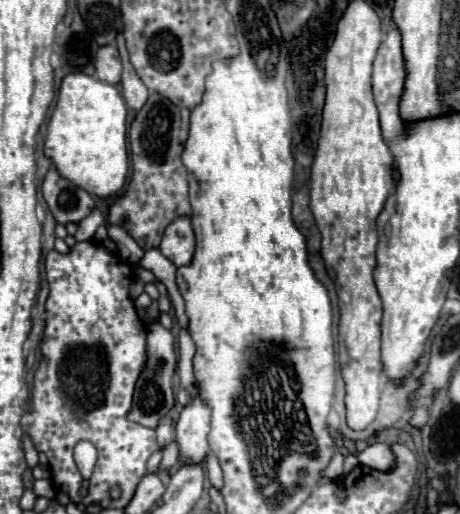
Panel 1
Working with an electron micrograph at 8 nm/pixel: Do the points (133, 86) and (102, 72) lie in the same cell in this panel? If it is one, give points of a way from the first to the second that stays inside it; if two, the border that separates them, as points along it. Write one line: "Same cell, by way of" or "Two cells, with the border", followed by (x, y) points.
Two cells, with the border (116, 44), (118, 50), (120, 51), (120, 56), (123, 64), (123, 74), (119, 86)

